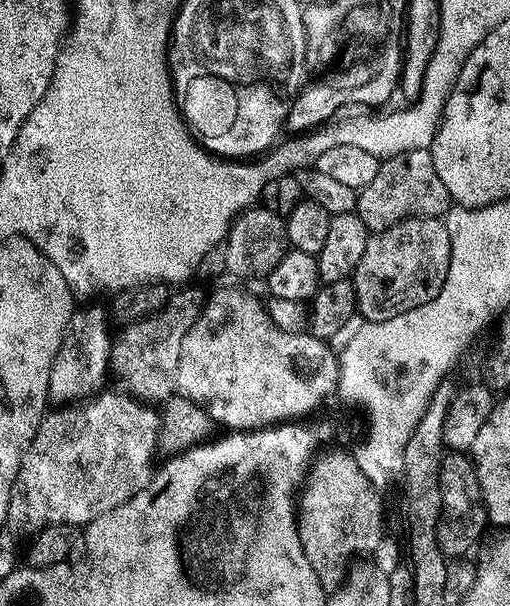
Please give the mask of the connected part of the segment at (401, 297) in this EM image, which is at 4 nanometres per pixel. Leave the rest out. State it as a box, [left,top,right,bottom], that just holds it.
[350,217,450,321]

